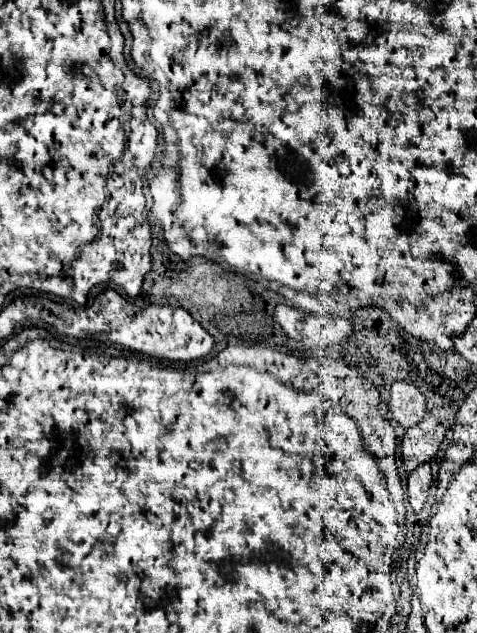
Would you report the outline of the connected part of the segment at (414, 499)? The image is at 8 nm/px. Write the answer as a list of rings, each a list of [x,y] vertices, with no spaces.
[[[420,465],[418,469],[410,471],[408,475],[408,495],[410,495],[410,507],[414,509],[414,513],[422,511],[428,491],[432,485],[432,473],[430,473],[430,465]]]

